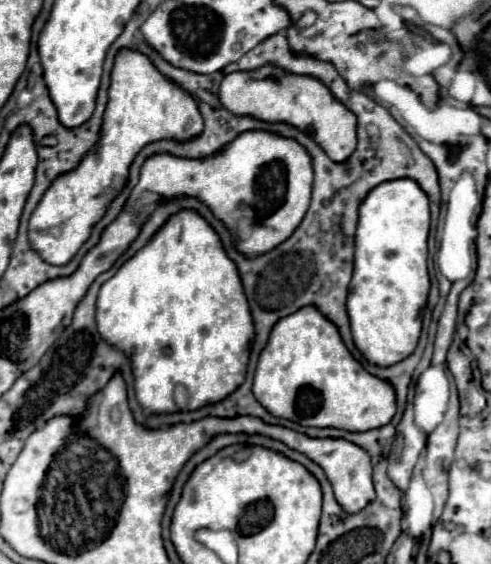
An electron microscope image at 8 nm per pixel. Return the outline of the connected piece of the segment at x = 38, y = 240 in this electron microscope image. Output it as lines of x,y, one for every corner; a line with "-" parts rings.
123,48
115,56
115,64
111,70
111,86
109,86
109,102
103,114
103,124
101,124
101,136
97,142
95,150
89,150
79,166
75,170
69,170
67,174
59,174
55,182
45,190
43,198
39,200
39,206
33,210
31,220
29,220
29,242
31,246
47,260
49,264
67,264
77,250
83,246
83,242
89,238
93,224
105,214
107,204
121,192
121,188
127,182
127,172
137,156
137,152
153,142
153,140
163,140
163,138
177,138
177,140
189,140
197,136
203,130
203,116
197,108
195,98
187,94
181,86
175,86
171,78
163,78
151,62
147,62
147,56
141,54
139,50

